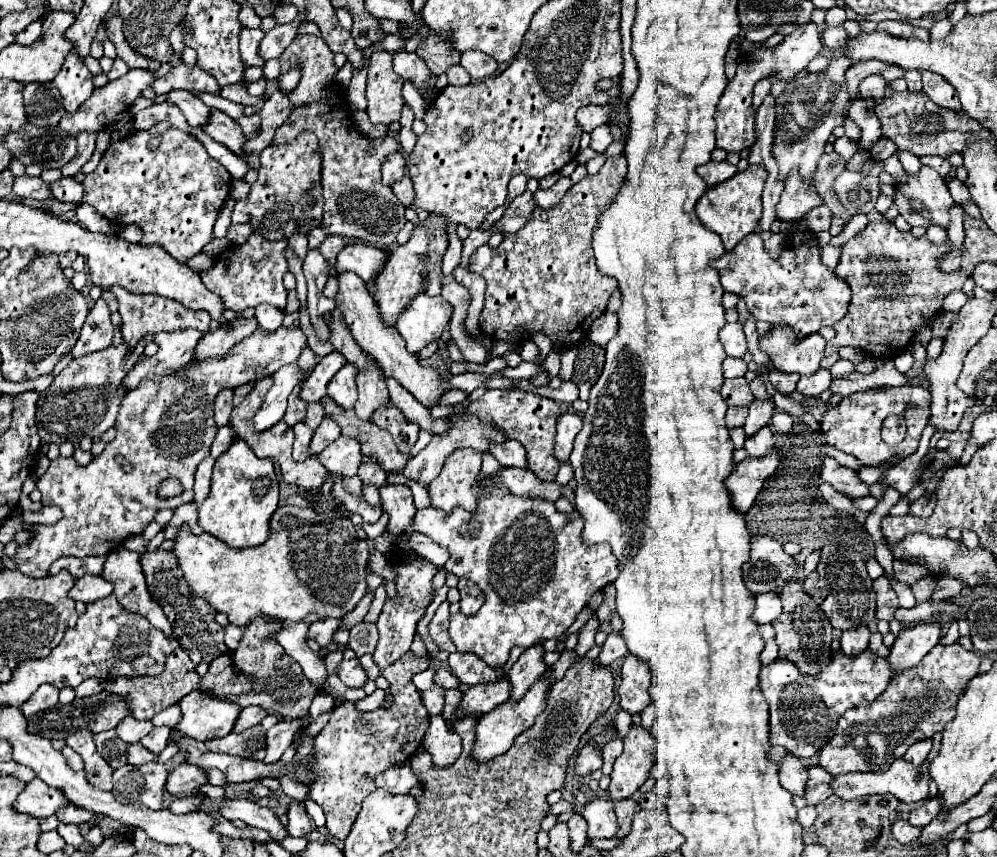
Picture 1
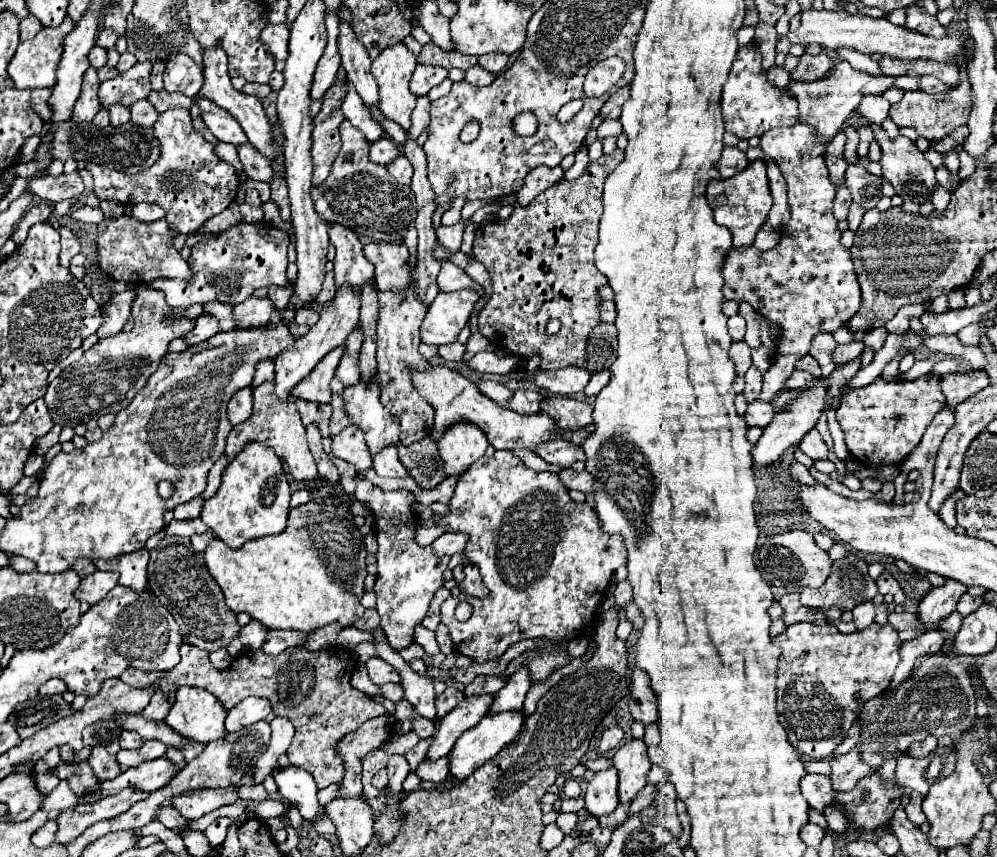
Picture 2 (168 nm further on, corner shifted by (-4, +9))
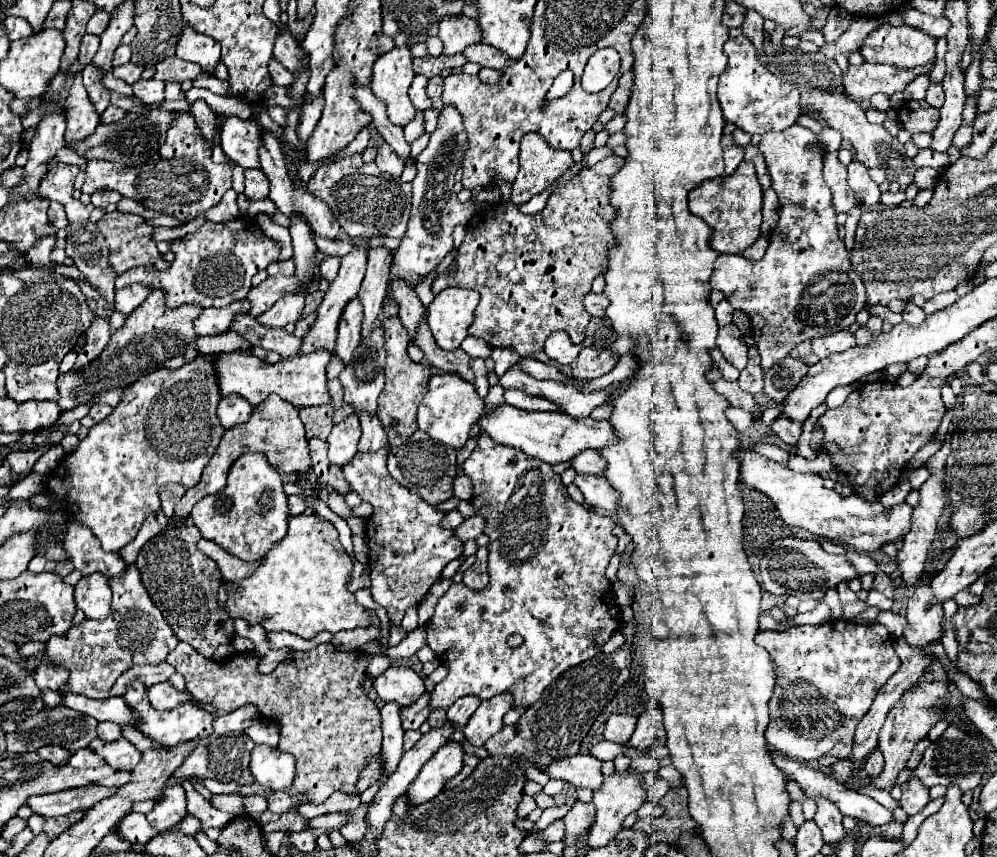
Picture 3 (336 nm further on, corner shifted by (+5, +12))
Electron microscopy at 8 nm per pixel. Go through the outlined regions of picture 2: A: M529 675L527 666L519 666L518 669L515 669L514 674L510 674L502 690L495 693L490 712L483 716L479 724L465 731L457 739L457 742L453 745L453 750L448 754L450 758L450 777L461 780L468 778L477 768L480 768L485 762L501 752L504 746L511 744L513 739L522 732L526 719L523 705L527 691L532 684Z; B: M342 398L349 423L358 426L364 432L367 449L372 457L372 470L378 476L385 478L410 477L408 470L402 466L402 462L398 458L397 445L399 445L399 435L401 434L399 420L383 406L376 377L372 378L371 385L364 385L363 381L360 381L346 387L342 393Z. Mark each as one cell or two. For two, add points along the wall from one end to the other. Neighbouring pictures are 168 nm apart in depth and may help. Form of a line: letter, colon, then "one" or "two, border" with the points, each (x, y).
A: two, border (522, 709), (506, 710), (490, 712)
B: two, border (396, 447), (392, 445), (385, 446), (372, 457)

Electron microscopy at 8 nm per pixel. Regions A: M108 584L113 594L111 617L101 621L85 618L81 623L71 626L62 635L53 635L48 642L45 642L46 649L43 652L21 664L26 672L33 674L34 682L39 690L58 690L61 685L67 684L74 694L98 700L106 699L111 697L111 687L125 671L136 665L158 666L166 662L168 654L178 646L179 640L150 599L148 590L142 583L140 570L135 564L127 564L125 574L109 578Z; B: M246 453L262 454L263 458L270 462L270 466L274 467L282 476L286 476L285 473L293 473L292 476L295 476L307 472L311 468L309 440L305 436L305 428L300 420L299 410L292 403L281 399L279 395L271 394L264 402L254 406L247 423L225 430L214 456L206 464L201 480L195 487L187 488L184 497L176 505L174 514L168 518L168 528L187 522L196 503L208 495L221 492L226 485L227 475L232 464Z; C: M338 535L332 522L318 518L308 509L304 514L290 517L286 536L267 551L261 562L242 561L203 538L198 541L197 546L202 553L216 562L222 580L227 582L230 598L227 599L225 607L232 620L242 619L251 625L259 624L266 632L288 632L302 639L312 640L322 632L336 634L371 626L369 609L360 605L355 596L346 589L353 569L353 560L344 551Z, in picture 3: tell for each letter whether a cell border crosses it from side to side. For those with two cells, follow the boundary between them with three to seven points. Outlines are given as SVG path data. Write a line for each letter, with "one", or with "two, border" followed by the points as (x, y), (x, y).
A: two, border (33, 673), (46, 660), (61, 665), (68, 672), (67, 683)
B: one
C: two, border (262, 561), (246, 578), (227, 582)

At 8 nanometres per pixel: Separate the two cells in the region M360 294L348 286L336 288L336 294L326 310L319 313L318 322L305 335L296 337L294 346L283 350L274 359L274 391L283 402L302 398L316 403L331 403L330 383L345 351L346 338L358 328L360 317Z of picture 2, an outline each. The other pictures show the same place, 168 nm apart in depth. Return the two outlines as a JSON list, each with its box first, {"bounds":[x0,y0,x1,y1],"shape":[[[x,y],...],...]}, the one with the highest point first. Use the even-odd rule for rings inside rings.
[{"bounds":[274,286,360,403],"shape":[[[348,286],[336,288],[336,294],[330,300],[329,307],[319,313],[318,322],[310,327],[305,335],[296,337],[294,346],[283,350],[274,359],[274,391],[281,401],[286,403],[291,400],[291,390],[294,390],[303,378],[313,372],[315,366],[318,366],[319,362],[322,361],[322,358],[326,357],[331,350],[345,345],[346,338],[359,326],[360,305],[360,294],[351,291]]]},{"bounds":[291,346,345,403],"shape":[[[340,346],[338,349],[331,350],[326,357],[322,358],[322,361],[319,362],[318,366],[315,366],[313,372],[303,378],[294,390],[291,390],[292,400],[302,398],[302,400],[316,403],[331,403],[332,390],[330,383],[335,377],[337,366],[341,361],[341,357],[343,357],[344,351],[345,347]]]}]

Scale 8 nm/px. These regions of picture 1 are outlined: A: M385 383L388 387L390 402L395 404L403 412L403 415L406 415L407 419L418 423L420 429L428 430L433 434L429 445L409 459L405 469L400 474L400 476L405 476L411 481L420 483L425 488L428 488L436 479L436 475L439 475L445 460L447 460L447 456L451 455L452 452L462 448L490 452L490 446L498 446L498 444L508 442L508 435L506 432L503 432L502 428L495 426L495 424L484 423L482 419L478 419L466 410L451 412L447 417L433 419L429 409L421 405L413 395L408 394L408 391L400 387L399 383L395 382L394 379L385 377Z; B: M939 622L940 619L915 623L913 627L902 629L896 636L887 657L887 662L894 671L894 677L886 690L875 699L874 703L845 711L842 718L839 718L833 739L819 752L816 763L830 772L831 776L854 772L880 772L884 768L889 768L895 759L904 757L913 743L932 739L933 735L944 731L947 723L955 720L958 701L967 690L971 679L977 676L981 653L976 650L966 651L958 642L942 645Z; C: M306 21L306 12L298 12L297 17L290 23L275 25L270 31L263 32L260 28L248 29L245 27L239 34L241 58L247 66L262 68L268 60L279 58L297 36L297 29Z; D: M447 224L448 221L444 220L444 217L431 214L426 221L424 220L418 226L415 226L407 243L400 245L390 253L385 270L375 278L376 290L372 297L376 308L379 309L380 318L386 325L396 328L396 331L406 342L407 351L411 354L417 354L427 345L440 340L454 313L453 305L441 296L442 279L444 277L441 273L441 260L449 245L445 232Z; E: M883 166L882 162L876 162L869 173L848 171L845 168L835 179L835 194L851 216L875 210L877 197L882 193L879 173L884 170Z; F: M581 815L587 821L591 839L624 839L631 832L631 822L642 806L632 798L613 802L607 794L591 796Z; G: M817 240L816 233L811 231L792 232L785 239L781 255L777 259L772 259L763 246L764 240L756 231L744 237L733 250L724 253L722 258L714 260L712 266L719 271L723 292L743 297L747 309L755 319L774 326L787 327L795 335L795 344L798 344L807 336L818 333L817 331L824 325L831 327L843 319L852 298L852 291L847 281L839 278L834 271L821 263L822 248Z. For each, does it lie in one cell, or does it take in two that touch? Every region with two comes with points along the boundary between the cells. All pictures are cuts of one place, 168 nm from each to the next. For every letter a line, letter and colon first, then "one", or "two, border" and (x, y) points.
A: two, border (443, 418), (446, 420), (447, 426), (442, 432), (433, 434)
B: two, border (939, 643), (914, 666), (894, 674)
C: two, border (265, 32), (259, 41), (259, 54), (265, 62)
D: two, border (440, 295), (420, 293), (398, 316), (395, 323), (396, 327)
E: one
F: two, border (615, 802), (613, 810), (618, 826), (614, 836)
G: one

